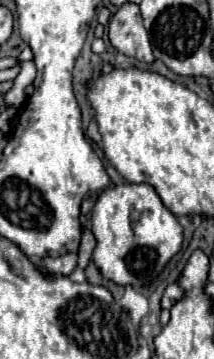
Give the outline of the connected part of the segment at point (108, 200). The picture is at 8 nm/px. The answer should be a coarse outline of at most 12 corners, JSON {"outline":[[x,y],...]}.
{"outline":[[149,184],[103,190],[93,262],[149,286],[183,246]]}

